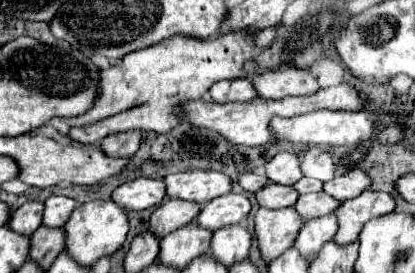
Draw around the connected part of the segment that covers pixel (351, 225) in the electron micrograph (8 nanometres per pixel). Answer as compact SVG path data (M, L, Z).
M365 190L363 194L359 194L353 200L347 200L333 212L339 222L339 230L333 242L337 242L339 246L347 246L355 242L359 232L371 218L385 216L387 212L393 212L393 210L395 210L395 202L387 192Z

